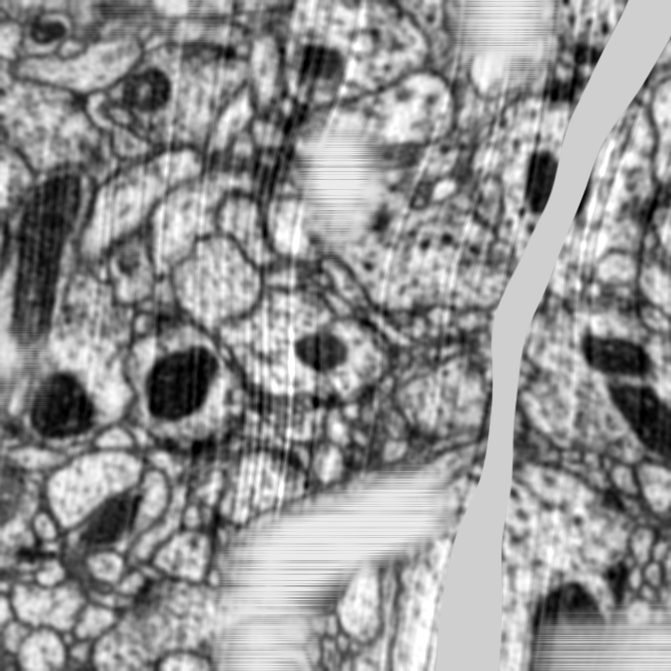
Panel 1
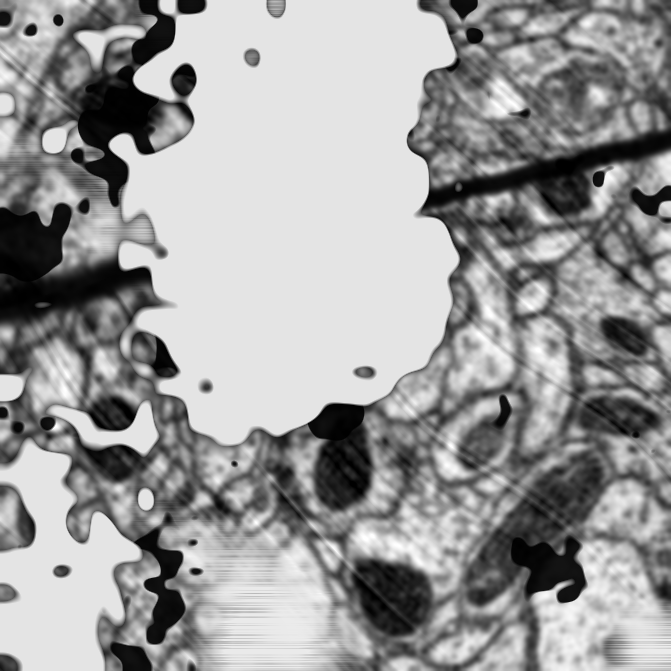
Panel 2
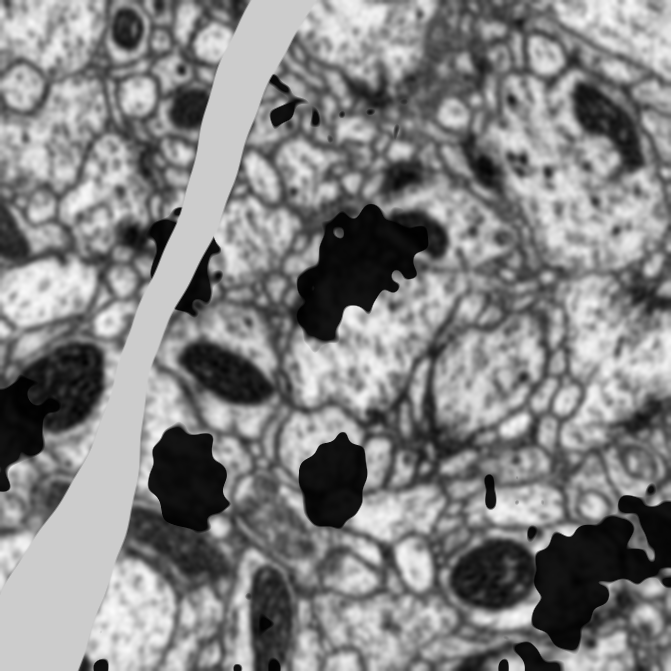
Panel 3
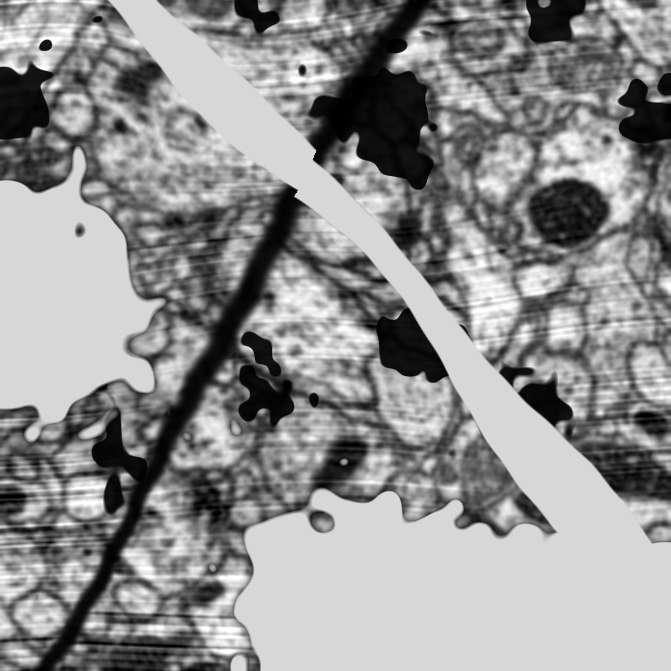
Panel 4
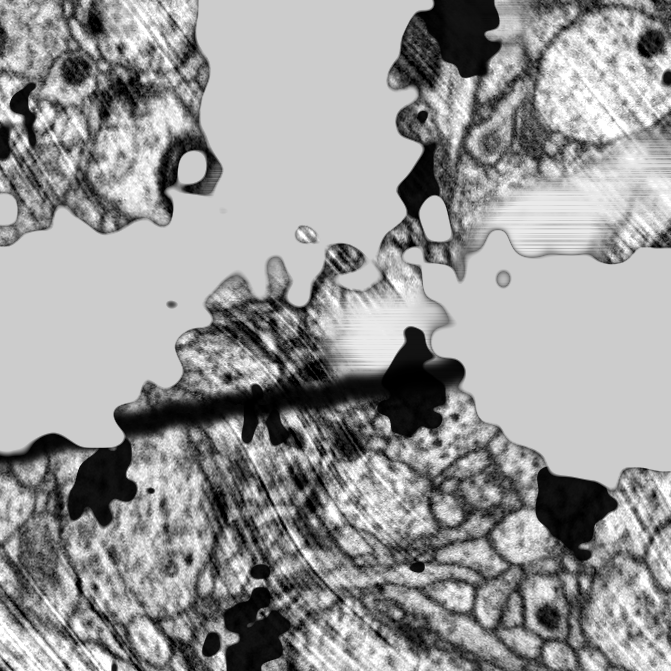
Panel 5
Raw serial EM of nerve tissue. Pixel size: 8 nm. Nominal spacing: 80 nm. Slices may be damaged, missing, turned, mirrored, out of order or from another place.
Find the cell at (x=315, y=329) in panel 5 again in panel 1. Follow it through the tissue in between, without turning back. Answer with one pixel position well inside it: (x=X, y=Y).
(x=241, y=217)

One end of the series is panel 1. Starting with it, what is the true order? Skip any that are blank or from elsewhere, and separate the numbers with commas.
1, 2, 3, 4, 5

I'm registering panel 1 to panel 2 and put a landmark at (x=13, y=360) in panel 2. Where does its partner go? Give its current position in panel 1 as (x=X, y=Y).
(x=385, y=638)

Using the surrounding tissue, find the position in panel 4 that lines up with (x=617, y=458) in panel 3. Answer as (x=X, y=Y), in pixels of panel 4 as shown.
(x=486, y=56)

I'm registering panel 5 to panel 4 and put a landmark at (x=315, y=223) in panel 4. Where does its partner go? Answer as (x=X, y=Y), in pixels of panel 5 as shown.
(x=237, y=379)

